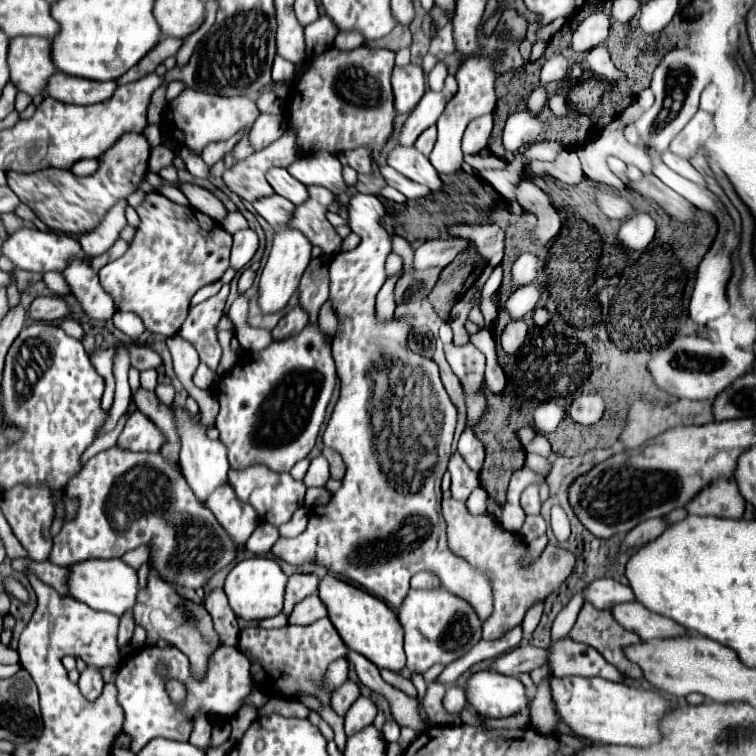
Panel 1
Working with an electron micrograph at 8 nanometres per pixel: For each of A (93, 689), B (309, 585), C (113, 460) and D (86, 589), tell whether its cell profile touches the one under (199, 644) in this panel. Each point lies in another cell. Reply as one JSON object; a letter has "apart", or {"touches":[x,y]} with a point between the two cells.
{"A":"apart","B":"apart","C":{"touches":[163,579]},"D":{"touches":[135,599]}}

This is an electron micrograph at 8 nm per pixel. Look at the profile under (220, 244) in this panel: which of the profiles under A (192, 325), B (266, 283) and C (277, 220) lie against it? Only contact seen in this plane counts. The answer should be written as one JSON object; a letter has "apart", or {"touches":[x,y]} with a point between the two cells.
{"A":{"touches":[184,320]},"B":"apart","C":"apart"}

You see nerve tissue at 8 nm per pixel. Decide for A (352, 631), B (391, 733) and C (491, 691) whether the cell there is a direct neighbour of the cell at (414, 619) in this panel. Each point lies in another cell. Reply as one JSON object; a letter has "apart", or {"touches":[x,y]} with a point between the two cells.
{"A":{"touches":[403,637]},"B":"apart","C":"apart"}

